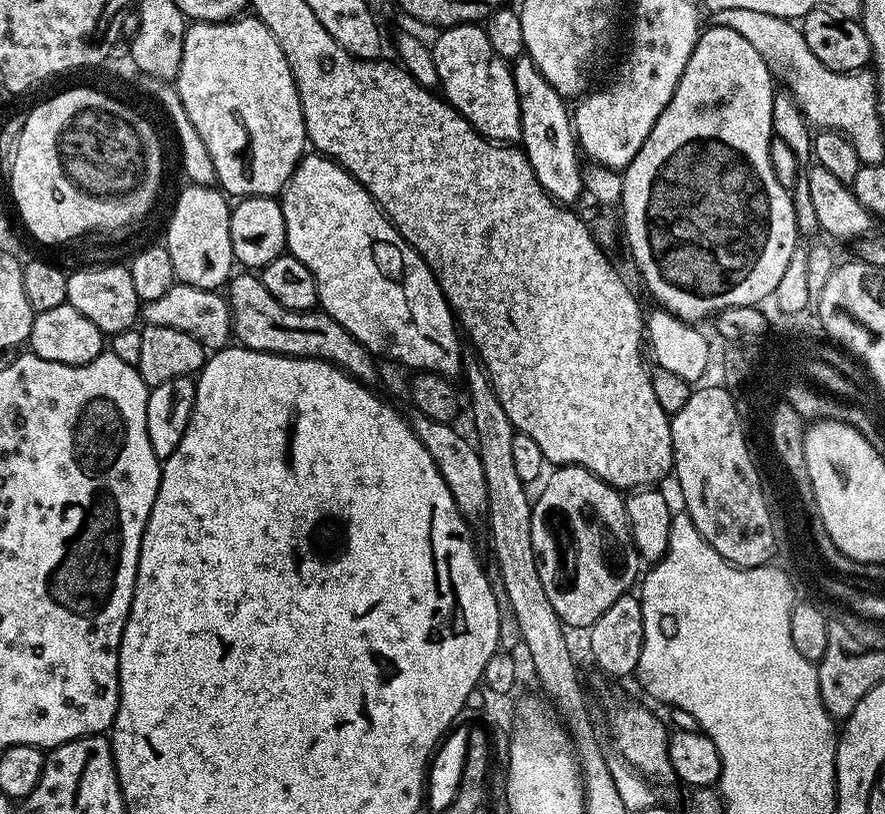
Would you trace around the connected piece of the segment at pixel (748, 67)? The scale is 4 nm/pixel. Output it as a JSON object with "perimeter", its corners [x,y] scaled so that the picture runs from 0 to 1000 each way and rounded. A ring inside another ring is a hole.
{"perimeter":[[[805,32],[805,36],[792,38],[791,50],[784,57],[780,66],[780,76],[775,76],[775,86],[762,111],[762,120],[744,140],[744,150],[739,150],[739,160],[725,174],[725,184],[716,189],[716,194],[704,208],[705,232],[701,240],[699,254],[705,256],[705,290],[710,294],[710,305],[714,308],[714,319],[728,343],[734,362],[741,367],[740,372],[750,382],[762,386],[767,393],[779,396],[792,396],[801,388],[819,383],[821,378],[847,378],[862,375],[862,369],[876,360],[879,345],[884,343],[884,335],[893,317],[902,308],[902,286],[898,273],[898,258],[892,232],[875,219],[875,204],[870,199],[870,179],[873,174],[872,165],[872,119],[875,117],[875,95],[868,87],[866,76],[838,47],[838,42],[829,42],[829,37]]]}

